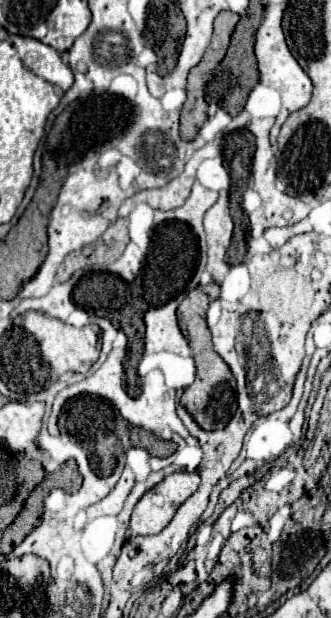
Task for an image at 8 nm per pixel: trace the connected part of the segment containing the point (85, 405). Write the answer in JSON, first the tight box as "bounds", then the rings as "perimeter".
{"bounds":[63,395,131,477],"perimeter":[[[77,395],[77,397],[69,399],[65,403],[65,407],[63,407],[63,421],[67,425],[65,429],[89,453],[89,465],[101,477],[111,475],[111,471],[113,471],[113,467],[117,463],[117,455],[131,447],[129,445],[129,423],[123,421],[121,413],[103,397],[97,397],[97,395]]]}

